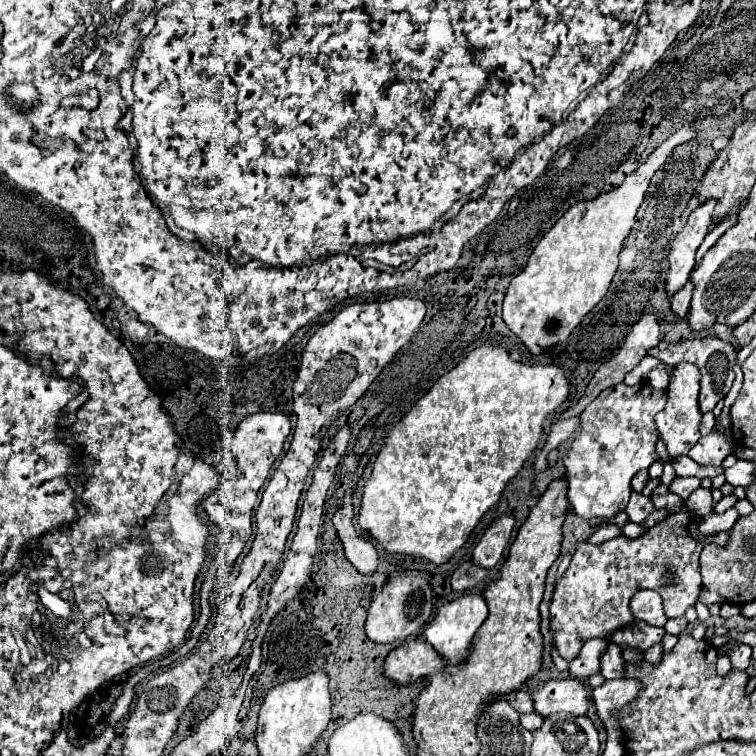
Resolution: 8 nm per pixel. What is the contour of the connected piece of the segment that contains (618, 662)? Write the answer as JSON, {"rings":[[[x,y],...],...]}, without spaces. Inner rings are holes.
{"rings":[[[612,644],[606,654],[602,654],[602,670],[600,674],[604,678],[622,678],[624,676],[624,658],[622,648],[618,644]]]}

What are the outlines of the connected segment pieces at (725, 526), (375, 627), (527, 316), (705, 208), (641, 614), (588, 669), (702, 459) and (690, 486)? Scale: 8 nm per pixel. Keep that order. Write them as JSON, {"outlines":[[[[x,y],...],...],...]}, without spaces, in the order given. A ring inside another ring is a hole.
{"outlines":[[[[735,507],[728,509],[725,513],[710,512],[700,519],[698,528],[704,535],[716,534],[722,531],[728,531],[739,518],[739,514]]],[[[420,576],[392,578],[372,598],[370,608],[368,608],[368,616],[366,616],[366,624],[364,624],[364,632],[376,644],[402,642],[426,626],[426,622],[432,616],[432,606],[434,606],[434,594],[424,578],[420,578]]],[[[694,124],[682,126],[664,140],[638,170],[626,176],[620,186],[598,194],[594,200],[574,204],[538,242],[524,270],[510,280],[502,304],[506,326],[532,354],[540,354],[542,350],[564,342],[582,318],[602,300],[618,270],[618,254],[636,222],[636,212],[644,200],[650,178],[678,144],[684,144],[694,136]]],[[[714,200],[706,202],[702,206],[698,206],[688,222],[686,228],[672,240],[670,244],[670,252],[668,252],[668,272],[666,272],[666,294],[672,296],[678,290],[682,290],[682,286],[688,282],[690,272],[696,264],[694,254],[698,250],[698,246],[702,244],[704,236],[710,230],[710,214],[714,210]]],[[[640,590],[630,600],[630,612],[634,618],[644,620],[652,626],[664,626],[666,618],[662,618],[662,598],[656,590]]],[[[592,638],[586,640],[582,650],[578,652],[578,658],[568,662],[568,670],[576,678],[588,678],[592,674],[598,674],[600,670],[600,654],[606,650],[608,640],[604,638]]],[[[712,432],[708,436],[702,436],[696,446],[690,448],[690,458],[698,464],[698,466],[720,466],[722,460],[730,454],[730,448],[732,448],[732,440],[718,434],[718,432]]],[[[676,476],[669,486],[669,491],[686,500],[696,488],[700,487],[700,482],[697,477]]]]}

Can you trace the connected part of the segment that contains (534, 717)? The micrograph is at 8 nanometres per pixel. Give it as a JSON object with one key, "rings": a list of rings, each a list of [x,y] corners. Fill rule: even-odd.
{"rings":[[[532,712],[532,714],[520,714],[520,724],[524,726],[524,728],[528,728],[528,730],[534,730],[534,728],[538,728],[540,724],[542,724],[542,716],[538,716],[536,712]]]}

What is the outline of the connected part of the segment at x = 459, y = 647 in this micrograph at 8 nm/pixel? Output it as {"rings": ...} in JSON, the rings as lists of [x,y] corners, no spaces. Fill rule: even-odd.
{"rings":[[[465,592],[456,598],[456,600],[450,600],[446,602],[444,606],[440,606],[440,610],[436,612],[436,616],[430,620],[430,624],[426,626],[424,630],[424,636],[426,640],[434,646],[434,650],[438,654],[444,654],[444,658],[448,660],[448,666],[456,666],[460,664],[468,652],[470,652],[470,642],[476,634],[476,630],[482,626],[482,622],[486,620],[488,616],[488,608],[486,608],[486,600],[482,594],[475,594],[472,592]],[[434,642],[440,642],[440,648],[438,644]]]}

